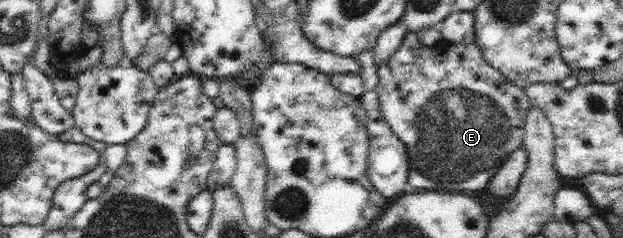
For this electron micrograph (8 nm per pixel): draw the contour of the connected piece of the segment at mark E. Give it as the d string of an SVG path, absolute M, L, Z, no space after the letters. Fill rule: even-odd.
M410 31L405 35L401 47L389 56L389 59L381 65L377 65L378 84L376 87L379 106L385 122L391 130L403 141L409 155L408 189L437 190L441 192L477 192L488 186L488 182L495 176L497 170L507 161L507 157L515 152L523 144L525 126L531 103L526 96L526 90L511 83L508 78L499 70L490 66L483 57L481 49L477 44L464 46L463 44L453 45L443 39L433 47L425 47L419 43L417 34Z

